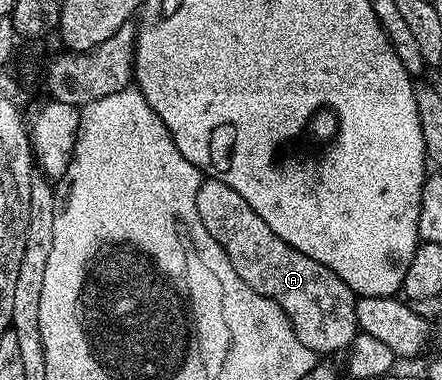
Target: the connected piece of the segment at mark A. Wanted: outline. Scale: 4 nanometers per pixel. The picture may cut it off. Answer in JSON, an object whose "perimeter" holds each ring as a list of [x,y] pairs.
{"perimeter":[[[206,178],[202,181],[196,192],[196,212],[200,212],[200,220],[204,220],[204,228],[208,228],[216,244],[220,244],[228,260],[232,260],[236,276],[240,276],[240,280],[244,280],[248,288],[272,300],[285,312],[296,336],[300,336],[300,344],[304,344],[304,348],[313,350],[318,356],[334,356],[330,354],[336,353],[337,350],[345,351],[349,347],[350,341],[360,332],[356,320],[356,295],[348,288],[348,284],[344,284],[344,280],[340,280],[340,276],[336,276],[336,272],[280,240],[280,236],[276,236],[276,232],[272,232],[272,228],[268,228],[268,224],[264,224],[260,216],[256,216],[248,200],[244,200],[240,192],[232,192],[232,188],[228,188],[228,184],[220,180]]]}

